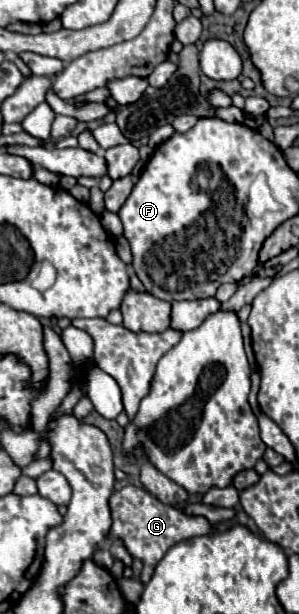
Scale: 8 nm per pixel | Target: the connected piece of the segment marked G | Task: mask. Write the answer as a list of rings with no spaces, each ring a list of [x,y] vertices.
[[[126,485],[120,491],[114,491],[110,497],[110,509],[112,509],[112,537],[122,537],[126,549],[130,551],[132,557],[142,559],[144,569],[140,575],[140,583],[148,583],[154,567],[158,565],[158,561],[166,555],[166,551],[190,537],[196,535],[206,535],[210,533],[210,523],[204,521],[204,517],[188,517],[184,513],[180,513],[180,509],[164,505],[162,501],[158,501],[154,495],[150,495],[146,489],[142,487],[130,487]]]

